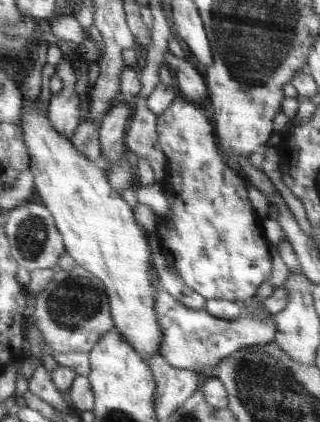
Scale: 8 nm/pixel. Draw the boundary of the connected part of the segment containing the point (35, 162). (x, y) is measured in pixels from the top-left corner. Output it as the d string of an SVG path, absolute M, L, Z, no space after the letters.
M37 99L30 107L23 104L21 109L21 129L36 191L54 218L65 251L76 264L96 277L106 290L113 327L120 330L136 354L148 362L159 354L163 338L154 311L156 289L150 281L149 241L136 222L130 205L108 183L106 170L80 153L70 139L56 133L47 116L47 107L36 106L36 103Z

